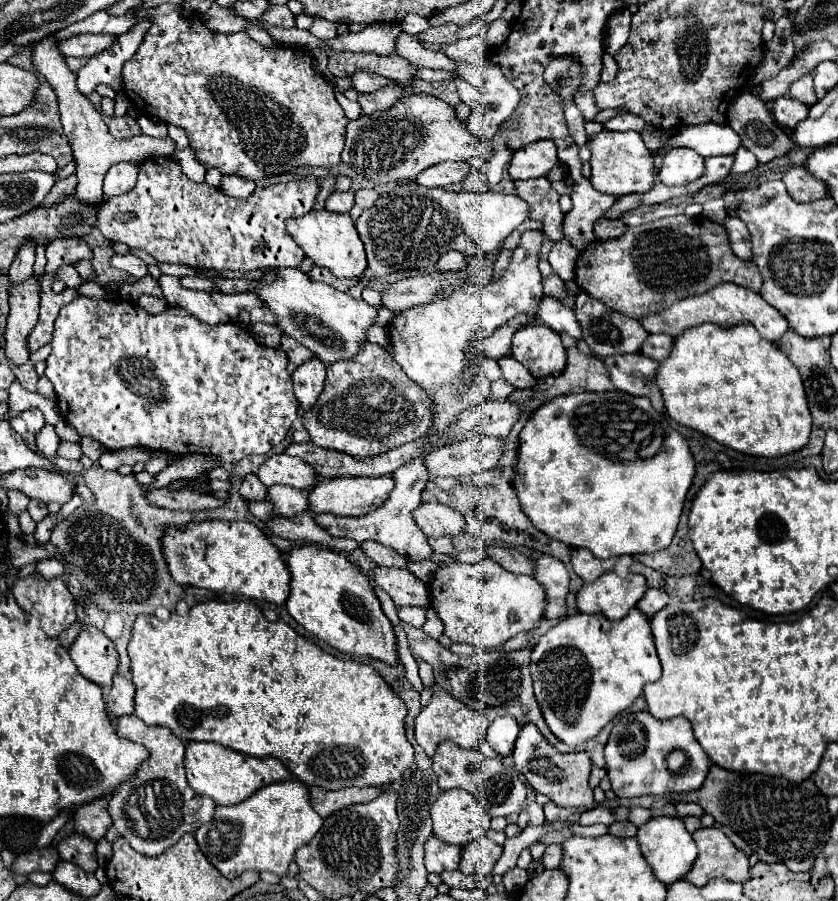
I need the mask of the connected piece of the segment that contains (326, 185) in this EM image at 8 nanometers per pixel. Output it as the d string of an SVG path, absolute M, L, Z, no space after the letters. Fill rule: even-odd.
M325 176L323 180L321 180L321 190L317 196L317 202L313 208L313 211L323 210L325 206L325 201L329 197L329 194L333 192L333 186L335 186L335 182L337 182L337 178L339 176Z

